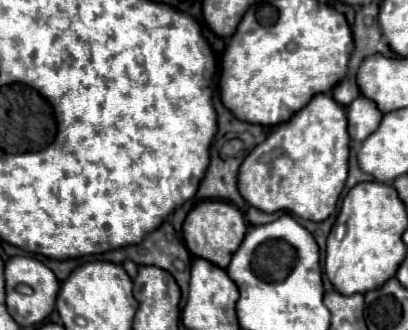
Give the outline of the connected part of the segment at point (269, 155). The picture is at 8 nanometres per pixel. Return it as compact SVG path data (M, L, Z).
M320 93L302 111L298 111L290 121L278 125L266 137L266 141L262 141L248 153L238 171L238 191L246 203L264 213L276 213L280 209L280 211L290 211L300 219L320 223L336 211L336 203L344 189L348 175L348 153L350 153L348 145L350 137L346 131L344 107L338 105L330 95Z

